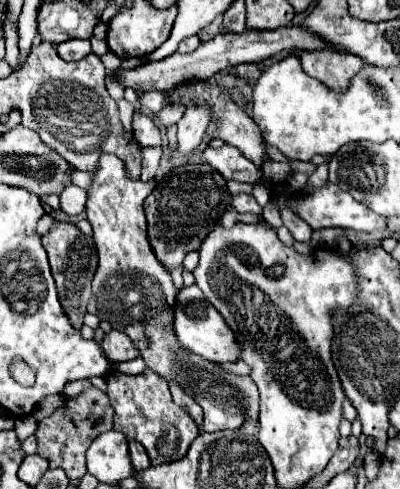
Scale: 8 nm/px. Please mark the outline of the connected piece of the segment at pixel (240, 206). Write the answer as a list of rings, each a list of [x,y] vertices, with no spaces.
[[[237,193],[237,195],[233,195],[231,205],[239,213],[255,213],[255,215],[261,215],[261,207],[257,205],[257,201],[255,201],[255,197],[251,193]]]

